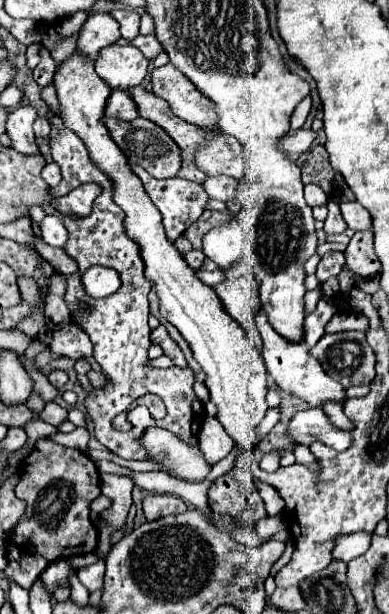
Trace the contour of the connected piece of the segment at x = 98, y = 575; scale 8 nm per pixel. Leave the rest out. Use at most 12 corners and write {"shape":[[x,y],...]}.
{"shape":[[97,561],[79,569],[79,581],[89,593],[99,591],[105,563]]}

